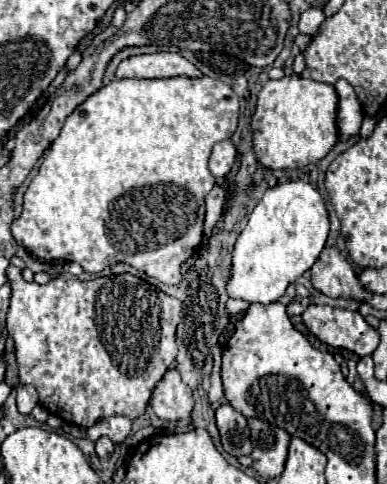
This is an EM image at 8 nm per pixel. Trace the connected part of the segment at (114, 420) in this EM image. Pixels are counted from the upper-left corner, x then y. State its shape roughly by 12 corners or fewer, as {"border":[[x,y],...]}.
{"border":[[112,416],[88,428],[88,438],[96,442],[108,436],[122,444],[132,430],[132,420]]}

